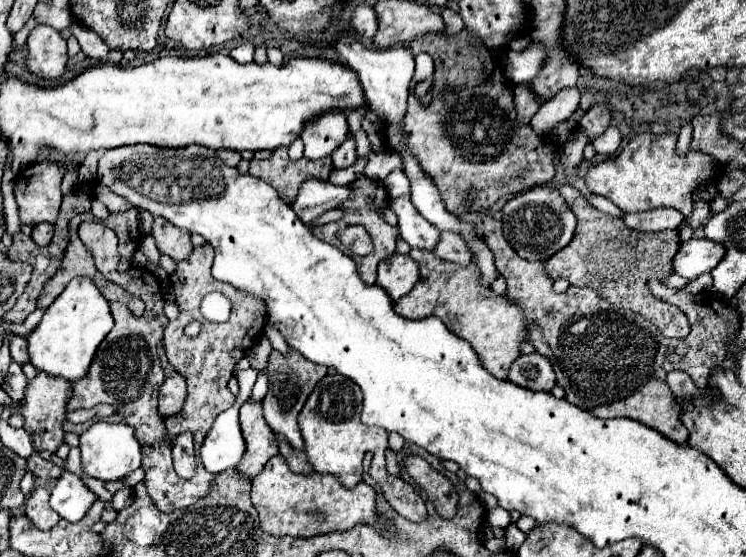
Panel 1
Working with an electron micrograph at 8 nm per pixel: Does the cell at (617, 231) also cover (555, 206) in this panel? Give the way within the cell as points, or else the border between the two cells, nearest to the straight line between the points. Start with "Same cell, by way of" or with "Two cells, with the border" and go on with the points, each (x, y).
Two cells, with the border (544, 262), (551, 258), (553, 254), (565, 248), (575, 235), (576, 214), (565, 202), (559, 189)

